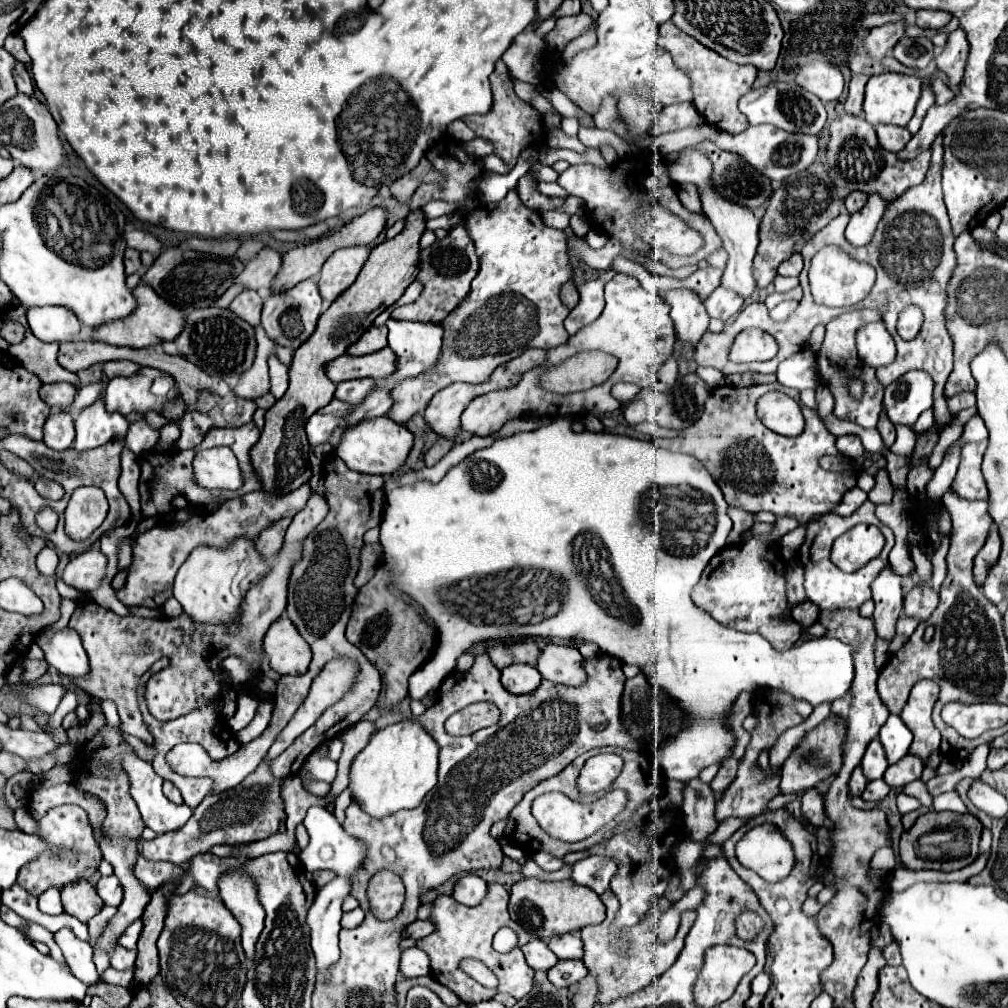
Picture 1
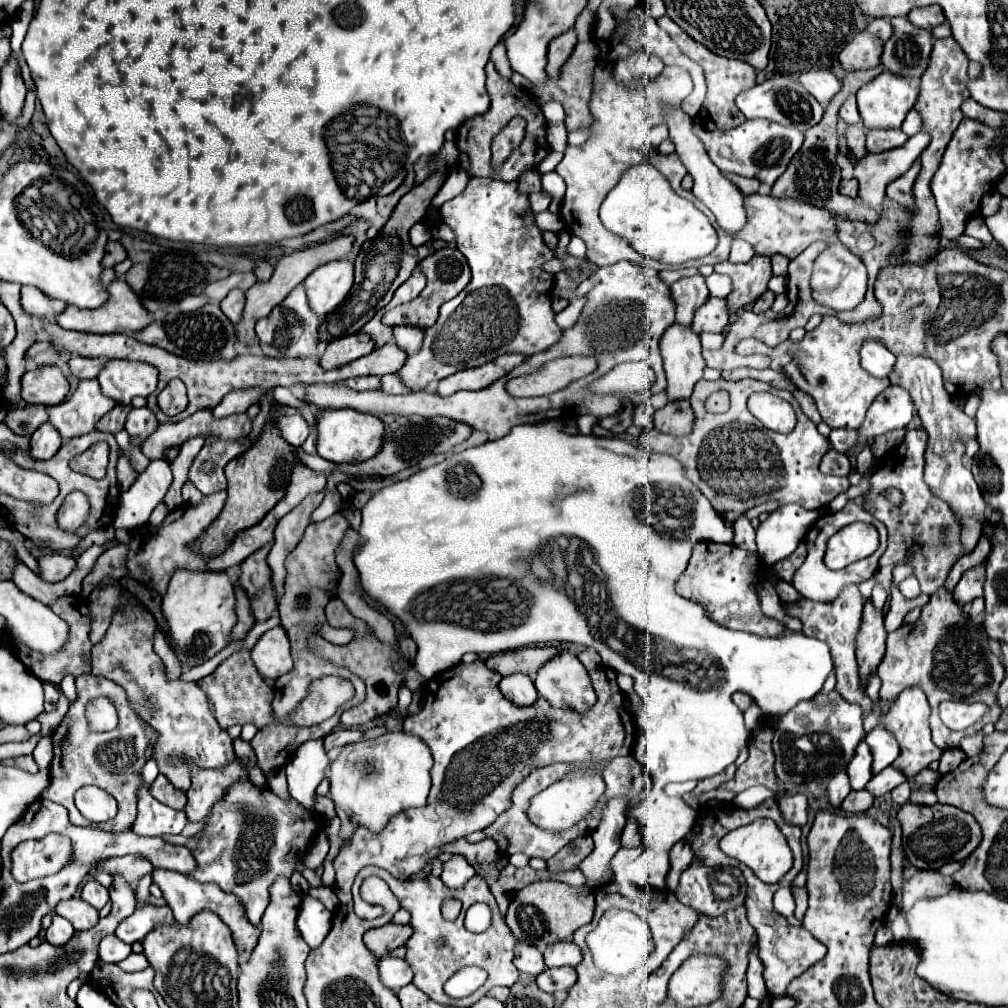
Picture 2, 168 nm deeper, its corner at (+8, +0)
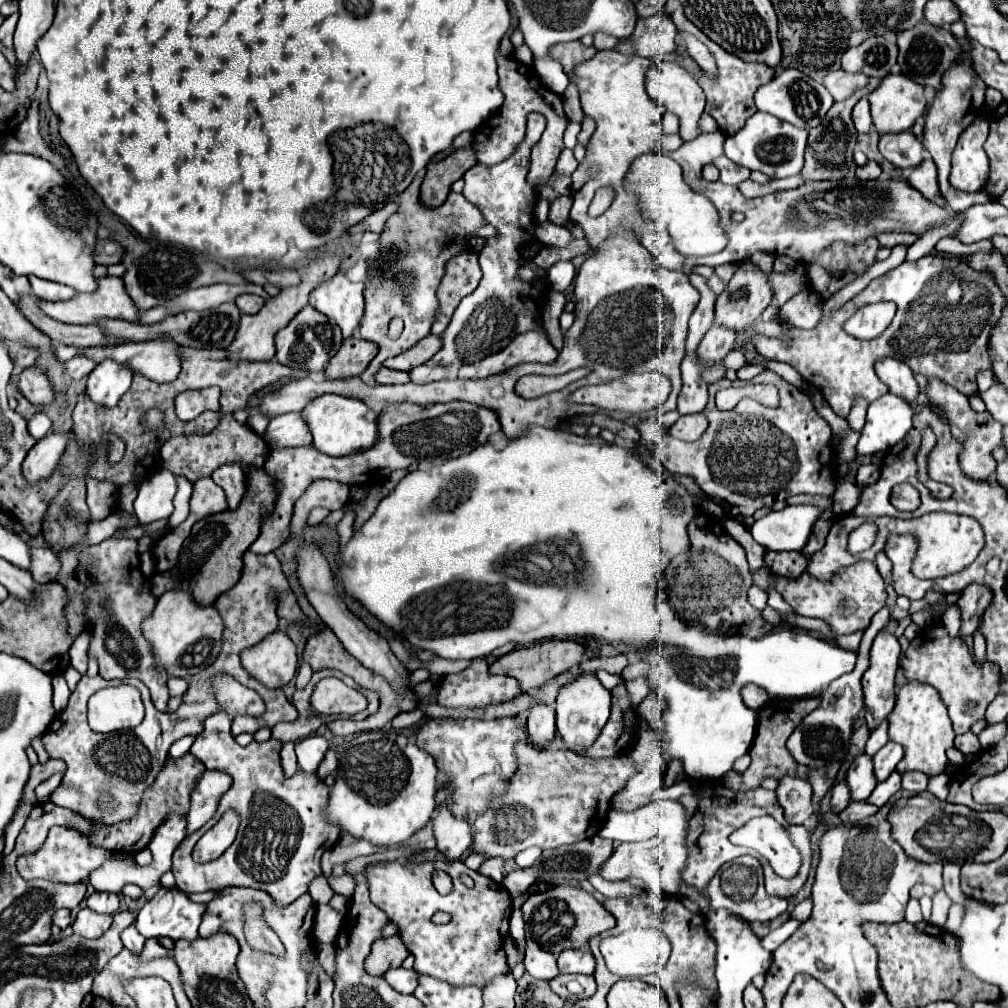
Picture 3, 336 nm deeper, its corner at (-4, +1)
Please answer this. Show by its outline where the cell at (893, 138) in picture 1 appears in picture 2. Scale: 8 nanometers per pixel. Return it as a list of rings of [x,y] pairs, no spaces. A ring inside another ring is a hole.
[[[898,128],[898,130],[868,130],[866,138],[866,148],[868,152],[886,152],[892,148],[902,146],[908,140],[908,136]]]

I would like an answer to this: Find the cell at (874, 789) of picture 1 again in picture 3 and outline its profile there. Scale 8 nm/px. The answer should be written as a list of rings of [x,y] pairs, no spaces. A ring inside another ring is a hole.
[[[852,801],[852,803],[846,807],[846,811],[842,811],[838,817],[842,819],[842,823],[850,823],[850,825],[854,825],[854,823],[860,823],[862,819],[874,815],[876,811],[878,811],[878,807],[874,807],[874,805],[866,803],[866,801],[862,801],[862,803]]]

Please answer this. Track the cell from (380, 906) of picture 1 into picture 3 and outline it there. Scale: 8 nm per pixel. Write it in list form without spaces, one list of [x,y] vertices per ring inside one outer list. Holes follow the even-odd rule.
[[[424,861],[424,863],[376,863],[366,865],[366,877],[370,887],[370,899],[376,907],[380,907],[392,923],[398,925],[398,935],[404,939],[404,945],[414,955],[414,971],[432,975],[436,979],[448,981],[450,985],[478,985],[486,987],[486,983],[502,973],[510,973],[518,961],[516,945],[508,933],[508,921],[512,915],[512,897],[504,885],[468,869],[464,863],[450,861]],[[442,869],[452,877],[454,889],[450,895],[440,895],[432,885],[432,871]],[[436,911],[450,913],[452,921],[448,925],[436,925],[432,915]]]

